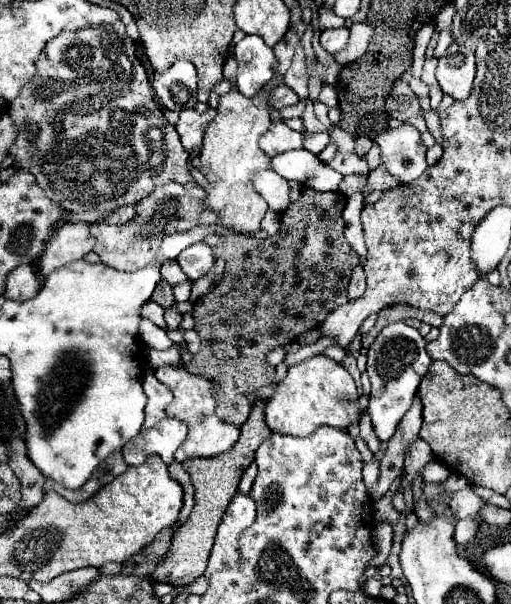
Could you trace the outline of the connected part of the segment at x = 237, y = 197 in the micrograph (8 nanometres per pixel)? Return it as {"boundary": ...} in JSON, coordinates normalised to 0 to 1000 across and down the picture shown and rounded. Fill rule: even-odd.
{"boundary":[[[448,151],[429,164],[429,190],[409,207],[397,227],[393,267],[397,280],[421,290],[421,296],[405,300],[405,326],[397,329],[401,343],[425,353],[425,369],[456,379],[468,389],[495,389],[511,379],[511,363],[523,349],[519,333],[491,310],[491,290],[503,280],[530,280],[530,263],[507,243],[507,227],[526,214],[526,171],[523,154],[503,154],[503,161],[483,164],[472,161],[468,151]]]}

